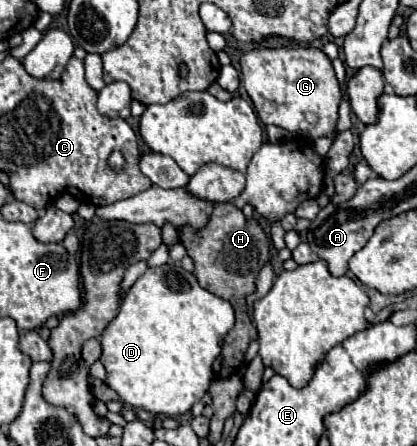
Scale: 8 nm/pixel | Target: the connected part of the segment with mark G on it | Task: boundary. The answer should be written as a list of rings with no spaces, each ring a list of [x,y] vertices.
[[[281,45],[281,47],[255,47],[241,57],[241,79],[243,85],[255,105],[257,117],[263,125],[277,125],[287,131],[291,131],[295,137],[315,141],[323,135],[335,135],[335,123],[337,123],[337,107],[341,101],[339,83],[331,65],[331,59],[317,47],[309,45]]]

